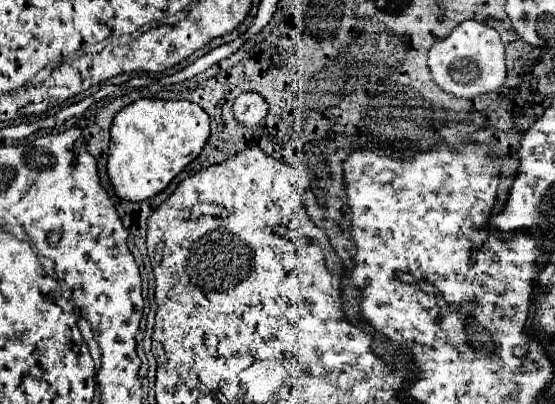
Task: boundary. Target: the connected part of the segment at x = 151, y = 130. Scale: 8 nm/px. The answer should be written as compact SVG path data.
M138 99L124 107L112 123L108 175L118 197L140 203L158 195L204 149L210 137L208 113L192 101Z

